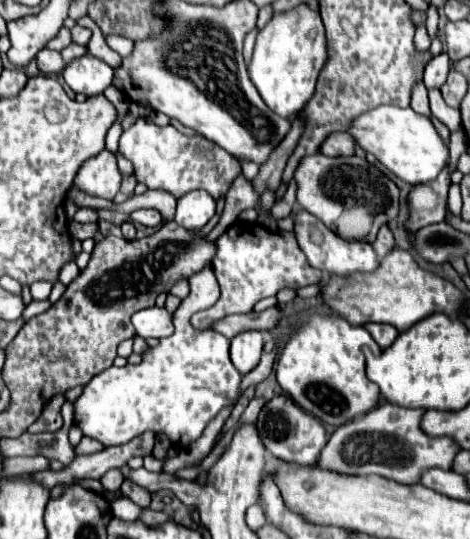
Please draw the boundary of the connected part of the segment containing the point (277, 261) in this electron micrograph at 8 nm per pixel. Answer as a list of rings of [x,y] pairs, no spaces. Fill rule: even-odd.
[[[236,222],[216,240],[216,244],[218,244],[218,254],[212,260],[212,268],[220,284],[220,300],[212,308],[196,312],[192,316],[190,324],[194,328],[208,330],[214,320],[222,320],[230,314],[246,314],[254,308],[256,302],[268,296],[276,296],[282,288],[298,290],[302,286],[318,284],[322,280],[322,272],[310,268],[292,232],[286,230],[270,232],[258,222],[244,222],[244,224]]]

